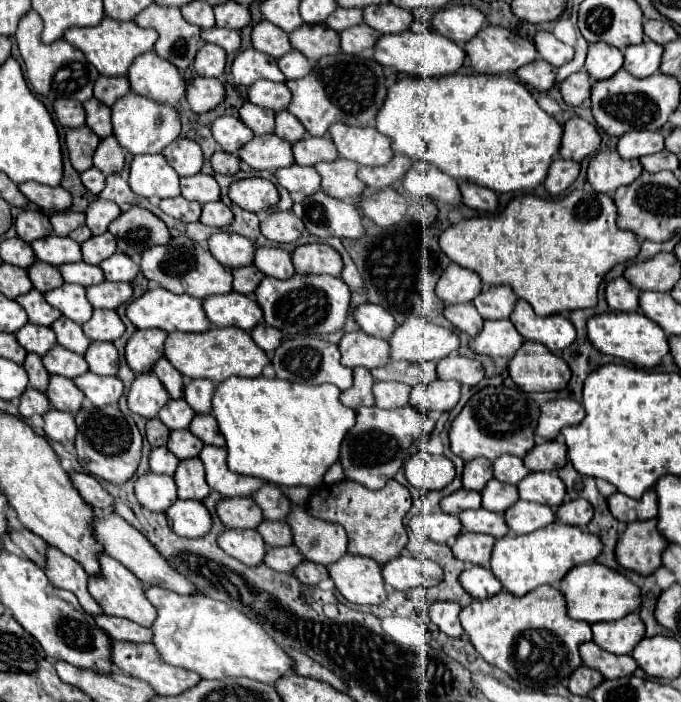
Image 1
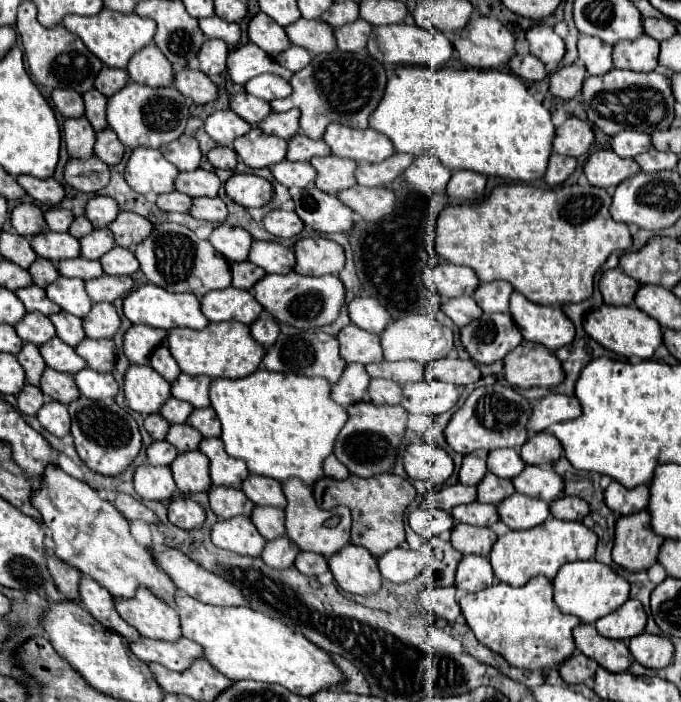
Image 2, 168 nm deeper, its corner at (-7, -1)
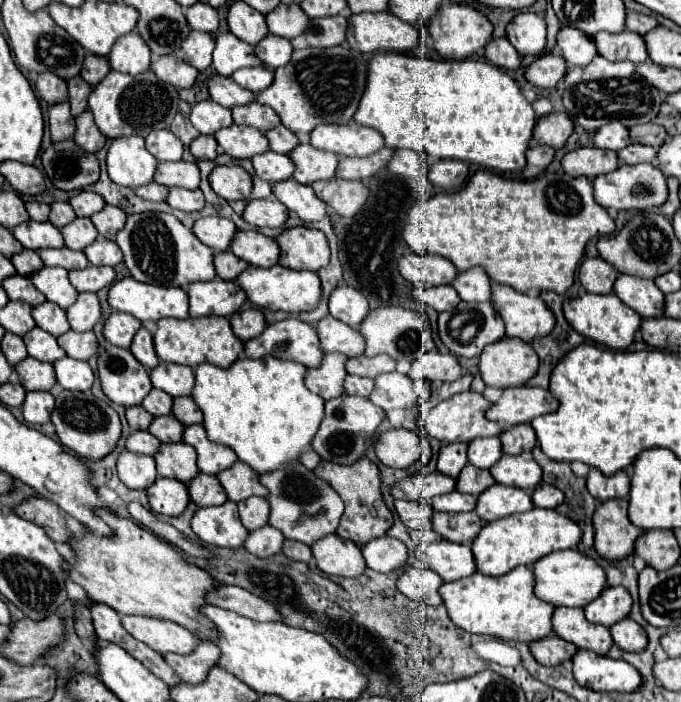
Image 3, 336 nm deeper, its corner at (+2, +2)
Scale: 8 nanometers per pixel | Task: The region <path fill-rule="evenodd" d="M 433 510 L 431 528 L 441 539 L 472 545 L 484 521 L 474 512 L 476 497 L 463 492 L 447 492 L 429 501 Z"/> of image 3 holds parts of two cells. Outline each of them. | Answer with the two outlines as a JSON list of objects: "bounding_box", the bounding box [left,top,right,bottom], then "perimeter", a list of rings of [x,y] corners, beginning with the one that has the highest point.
[{"bounding_box":[429,490,477,512],"perimeter":[[[456,490],[434,496],[429,503],[432,510],[436,512],[473,512],[477,507],[476,497]]]},{"bounding_box":[431,511,484,546],"perimeter":[[[433,511],[431,528],[441,539],[471,546],[483,523],[484,521],[474,511],[464,513]]]}]

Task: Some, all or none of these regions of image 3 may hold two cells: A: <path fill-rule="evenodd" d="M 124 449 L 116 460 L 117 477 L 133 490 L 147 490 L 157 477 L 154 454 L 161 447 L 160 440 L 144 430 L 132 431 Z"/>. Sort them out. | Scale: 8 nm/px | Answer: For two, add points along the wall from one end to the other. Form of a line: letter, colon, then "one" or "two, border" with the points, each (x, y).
A: two, border (126, 449), (139, 453), (152, 456)

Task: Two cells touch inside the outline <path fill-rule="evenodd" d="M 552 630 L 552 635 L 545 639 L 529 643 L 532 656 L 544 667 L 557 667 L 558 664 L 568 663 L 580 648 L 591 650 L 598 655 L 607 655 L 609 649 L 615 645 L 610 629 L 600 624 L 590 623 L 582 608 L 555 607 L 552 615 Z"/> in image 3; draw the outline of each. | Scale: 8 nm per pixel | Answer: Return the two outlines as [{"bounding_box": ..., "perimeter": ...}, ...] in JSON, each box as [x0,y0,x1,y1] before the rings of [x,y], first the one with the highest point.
[{"bounding_box":[552,607,615,655],"perimeter":[[[555,607],[552,630],[557,636],[575,644],[577,649],[585,648],[598,655],[607,655],[615,645],[610,629],[590,623],[582,608]]]},{"bounding_box":[529,633,577,667],"perimeter":[[[552,633],[545,639],[529,643],[529,649],[534,659],[542,666],[557,667],[558,664],[568,663],[573,659],[577,646]]]}]

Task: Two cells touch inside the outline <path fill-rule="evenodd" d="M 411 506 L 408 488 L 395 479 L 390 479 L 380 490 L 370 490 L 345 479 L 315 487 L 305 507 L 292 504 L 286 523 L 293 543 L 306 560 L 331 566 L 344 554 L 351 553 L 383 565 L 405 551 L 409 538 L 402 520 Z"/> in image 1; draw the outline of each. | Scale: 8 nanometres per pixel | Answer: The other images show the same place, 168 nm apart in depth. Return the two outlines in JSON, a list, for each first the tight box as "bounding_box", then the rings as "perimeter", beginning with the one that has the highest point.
[{"bounding_box":[307,479,412,564],"perimeter":[[[390,479],[380,490],[370,490],[365,486],[341,480],[335,484],[321,484],[315,487],[307,500],[308,514],[344,527],[348,538],[347,553],[372,558],[378,564],[386,564],[405,551],[409,540],[403,518],[410,511],[412,496],[406,485]]]},{"bounding_box":[286,504,348,566],"perimeter":[[[292,504],[286,519],[292,540],[304,559],[331,566],[347,553],[348,538],[340,524],[315,518],[305,507]]]}]

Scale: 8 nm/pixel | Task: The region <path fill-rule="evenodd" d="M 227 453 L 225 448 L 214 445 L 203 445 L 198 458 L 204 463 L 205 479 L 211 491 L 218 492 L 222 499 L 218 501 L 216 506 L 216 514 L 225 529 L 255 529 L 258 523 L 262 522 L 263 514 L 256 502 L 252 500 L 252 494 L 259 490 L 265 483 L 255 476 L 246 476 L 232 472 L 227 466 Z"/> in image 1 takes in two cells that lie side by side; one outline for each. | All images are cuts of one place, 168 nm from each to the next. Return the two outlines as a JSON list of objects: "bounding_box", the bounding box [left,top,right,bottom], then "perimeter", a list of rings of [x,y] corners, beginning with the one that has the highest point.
[{"bounding_box":[198,445,265,498],"perimeter":[[[203,445],[200,454],[198,454],[198,458],[204,463],[205,479],[208,487],[211,491],[216,491],[222,497],[226,498],[252,497],[252,494],[254,494],[256,490],[259,490],[265,482],[255,476],[246,476],[232,472],[227,466],[226,457],[227,453],[225,448],[220,448],[219,446],[214,445]]]},{"bounding_box":[215,497,263,529],"perimeter":[[[222,497],[215,506],[225,529],[255,529],[263,520],[263,514],[252,497]]]}]

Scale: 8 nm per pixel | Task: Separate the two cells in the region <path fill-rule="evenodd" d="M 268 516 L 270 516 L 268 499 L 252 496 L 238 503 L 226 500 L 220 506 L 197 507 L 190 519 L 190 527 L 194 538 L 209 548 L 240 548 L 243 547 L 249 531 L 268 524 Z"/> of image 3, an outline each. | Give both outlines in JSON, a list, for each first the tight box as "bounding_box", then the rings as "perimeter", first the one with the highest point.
[{"bounding_box":[237,496,270,531],"perimeter":[[[252,496],[237,503],[237,510],[244,528],[249,531],[257,530],[268,524],[270,505],[268,499],[261,496]]]},{"bounding_box":[190,500,249,548],"perimeter":[[[230,500],[220,506],[197,507],[190,527],[194,538],[209,548],[243,547],[249,533],[240,522],[237,503]]]}]

